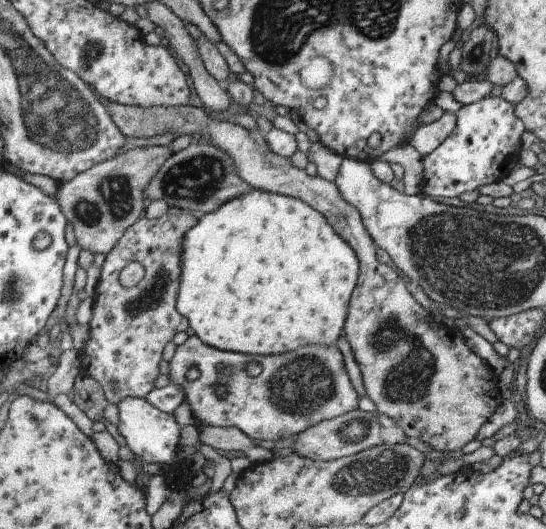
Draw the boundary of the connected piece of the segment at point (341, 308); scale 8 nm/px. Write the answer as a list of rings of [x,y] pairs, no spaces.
[[[252,190],[221,206],[217,211],[202,215],[201,221],[187,234],[184,243],[184,272],[178,308],[192,321],[192,329],[205,343],[230,352],[271,356],[289,353],[303,345],[335,346],[337,341],[346,335],[348,315],[357,286],[360,284],[361,272],[362,263],[356,249],[336,230],[336,226],[324,213],[321,213],[321,210],[295,196],[276,194],[267,190]]]

